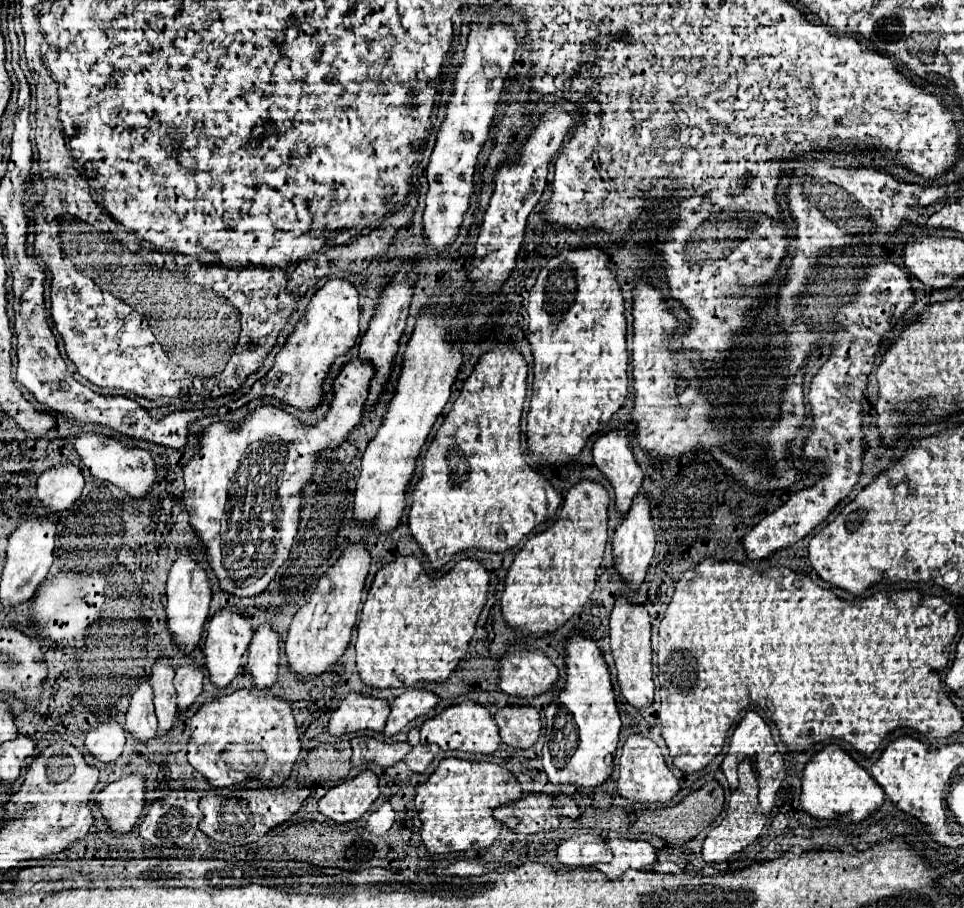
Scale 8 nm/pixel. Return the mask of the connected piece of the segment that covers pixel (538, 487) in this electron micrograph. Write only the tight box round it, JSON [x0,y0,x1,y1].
[408,343,560,569]

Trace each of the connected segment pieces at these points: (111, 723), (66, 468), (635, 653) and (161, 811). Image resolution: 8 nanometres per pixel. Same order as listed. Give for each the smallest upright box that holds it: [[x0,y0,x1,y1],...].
[[84,715,126,763],[38,463,84,511],[610,595,654,709],[140,789,202,847]]

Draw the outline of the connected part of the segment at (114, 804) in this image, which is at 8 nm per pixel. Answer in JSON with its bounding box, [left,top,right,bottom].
[96,773,146,835]

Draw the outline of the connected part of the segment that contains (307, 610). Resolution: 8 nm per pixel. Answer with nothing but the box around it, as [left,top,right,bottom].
[286,543,370,679]

